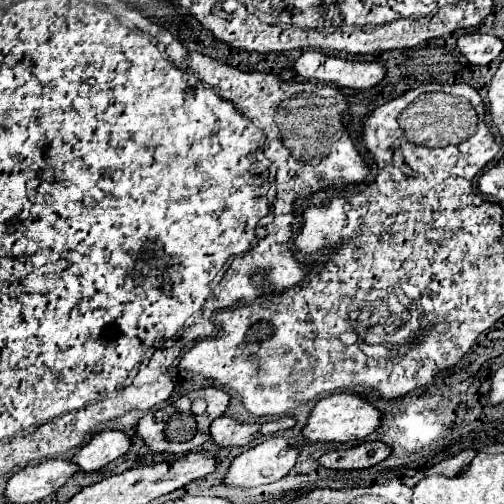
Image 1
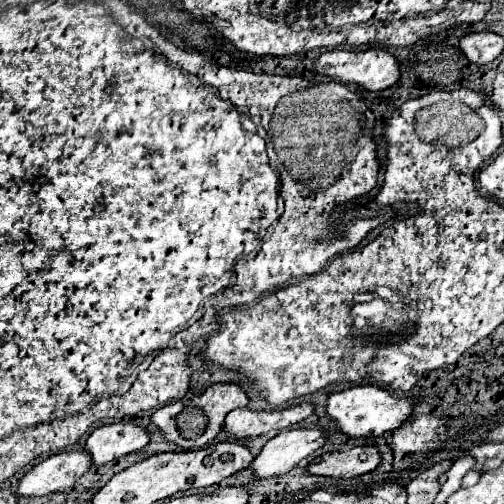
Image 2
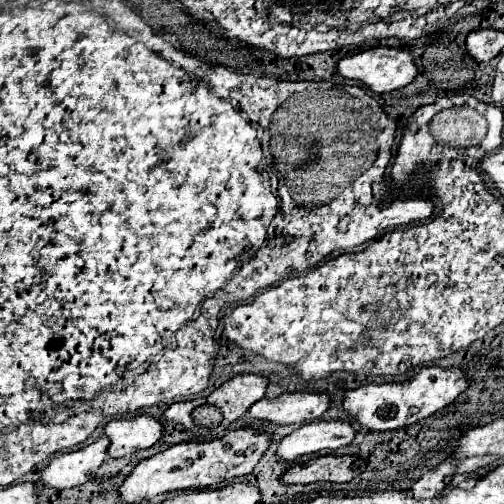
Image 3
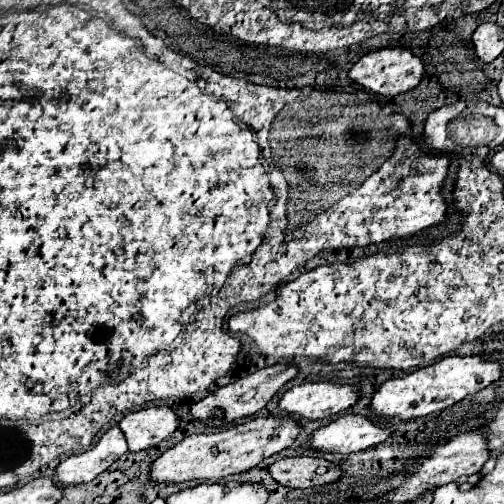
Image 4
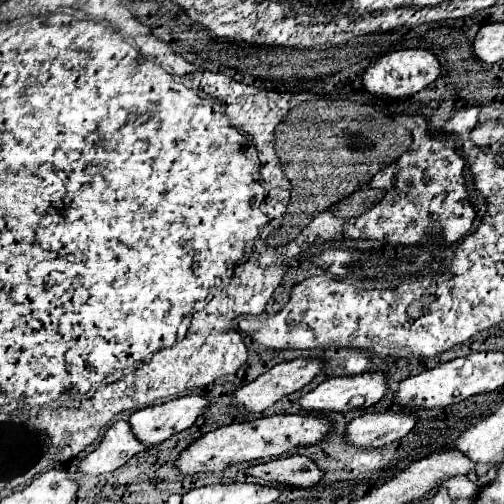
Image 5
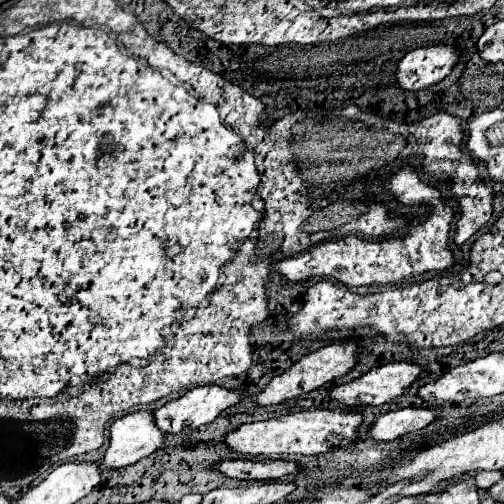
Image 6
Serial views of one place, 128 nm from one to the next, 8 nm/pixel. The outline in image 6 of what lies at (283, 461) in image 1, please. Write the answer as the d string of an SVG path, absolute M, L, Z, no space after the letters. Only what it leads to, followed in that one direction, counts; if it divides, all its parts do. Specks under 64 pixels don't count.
M402 408L402 410L378 416L370 434L378 442L390 442L408 432L426 428L436 418L438 418L438 414L428 408Z

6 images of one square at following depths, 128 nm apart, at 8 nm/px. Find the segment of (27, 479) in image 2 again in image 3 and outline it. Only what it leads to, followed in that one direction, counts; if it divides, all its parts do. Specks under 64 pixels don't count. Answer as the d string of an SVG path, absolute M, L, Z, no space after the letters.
M108 436L68 454L60 454L50 460L42 470L42 484L50 488L72 488L94 478L96 470L108 460Z

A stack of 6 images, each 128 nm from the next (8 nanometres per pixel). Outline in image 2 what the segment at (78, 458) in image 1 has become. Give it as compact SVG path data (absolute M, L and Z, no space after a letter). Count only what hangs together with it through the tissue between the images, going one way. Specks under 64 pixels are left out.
M118 422L96 428L86 442L86 450L92 454L94 464L102 466L120 456L142 450L148 442L150 436L146 428L132 422Z

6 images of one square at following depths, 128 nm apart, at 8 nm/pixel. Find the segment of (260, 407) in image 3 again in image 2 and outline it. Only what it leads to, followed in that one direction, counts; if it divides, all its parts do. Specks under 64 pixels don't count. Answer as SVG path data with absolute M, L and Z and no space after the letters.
M294 404L282 410L250 410L250 408L236 408L226 416L224 432L236 438L260 436L270 430L284 430L292 428L294 424L306 420L314 412L314 404Z

